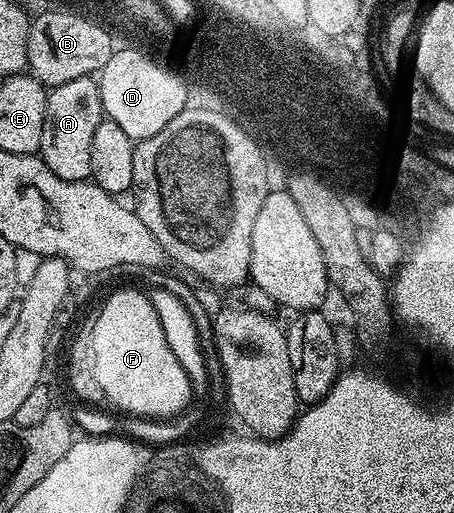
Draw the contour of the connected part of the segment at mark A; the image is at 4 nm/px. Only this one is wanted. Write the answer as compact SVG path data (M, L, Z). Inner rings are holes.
M92 77L70 79L70 83L62 83L49 92L38 155L58 179L86 181L91 178L90 143L94 143L94 131L98 131L103 120L100 86Z

